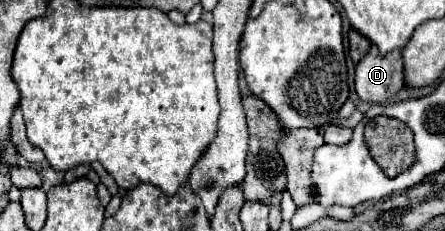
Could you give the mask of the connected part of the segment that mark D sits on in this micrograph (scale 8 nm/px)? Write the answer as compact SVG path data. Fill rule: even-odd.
M371 45L367 55L355 67L355 91L361 101L383 103L389 101L405 83L405 69L401 49L379 55Z

